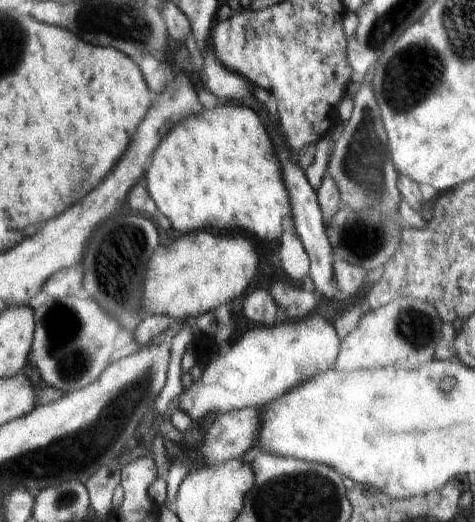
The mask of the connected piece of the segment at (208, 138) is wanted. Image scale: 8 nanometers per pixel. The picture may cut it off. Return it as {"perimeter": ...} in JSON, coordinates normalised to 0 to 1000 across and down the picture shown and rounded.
{"perimeter":[[[463,197],[453,209],[432,209],[404,224],[413,228],[400,228],[400,239],[396,232],[373,236],[358,259],[341,266],[303,331],[316,377],[354,418],[364,441],[392,446],[451,435],[476,439],[476,444],[493,439],[493,444],[522,446],[524,452],[539,446],[543,458],[568,458],[568,466],[581,466],[585,454],[594,458],[594,420],[615,416],[611,374],[594,343],[598,331],[581,301],[581,282],[549,224],[526,205],[491,197]]]}

